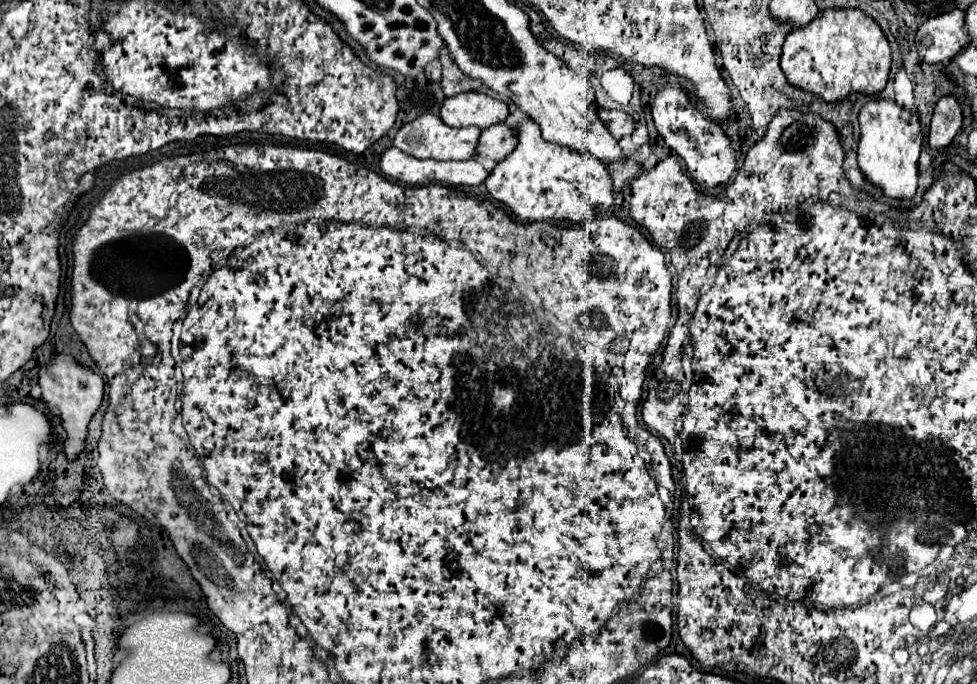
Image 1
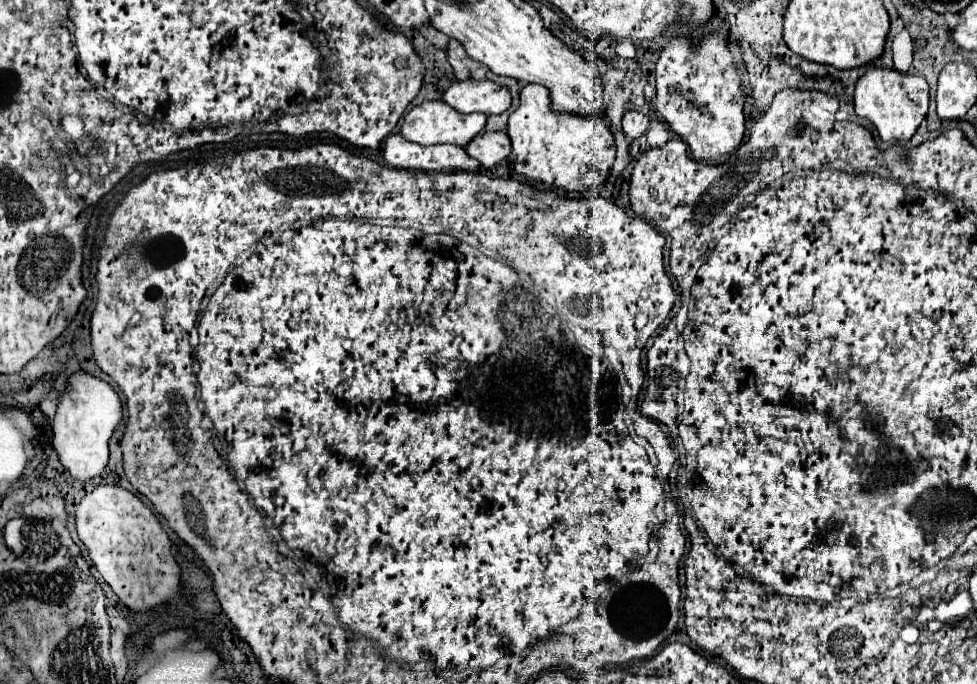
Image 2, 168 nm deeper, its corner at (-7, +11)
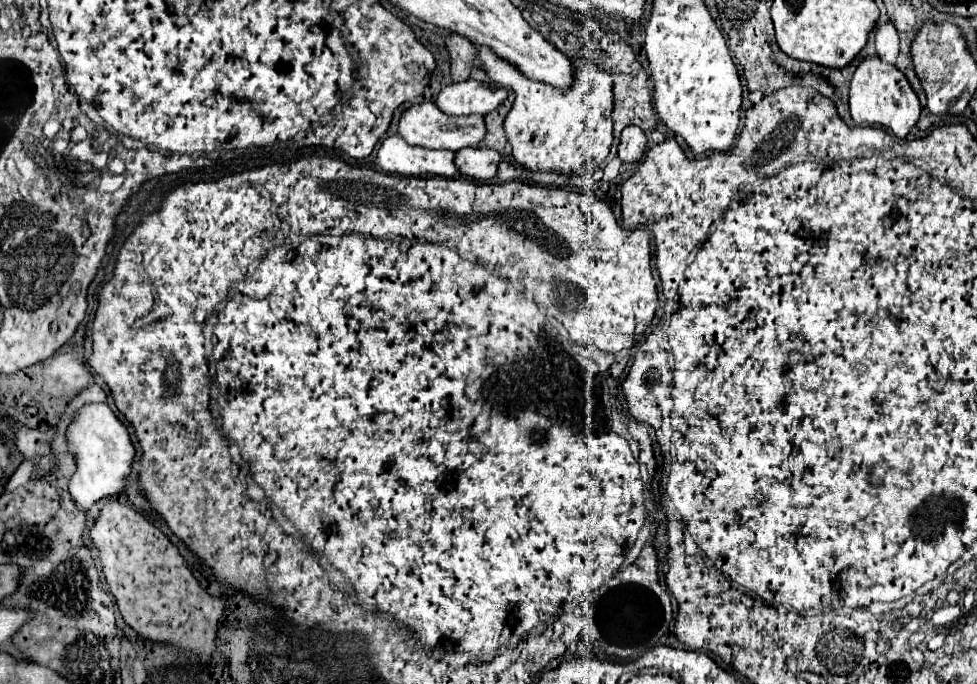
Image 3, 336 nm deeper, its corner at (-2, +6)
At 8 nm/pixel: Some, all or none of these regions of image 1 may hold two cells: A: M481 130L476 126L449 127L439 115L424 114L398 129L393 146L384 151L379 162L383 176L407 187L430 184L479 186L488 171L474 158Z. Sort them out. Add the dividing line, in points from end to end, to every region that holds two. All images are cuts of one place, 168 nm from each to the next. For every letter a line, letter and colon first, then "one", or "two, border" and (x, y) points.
A: two, border (394, 144), (402, 151), (420, 159), (449, 160), (473, 158)

